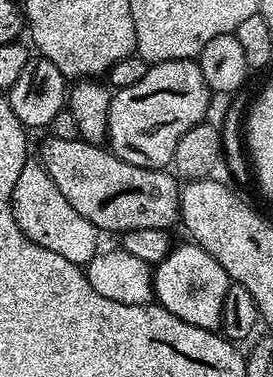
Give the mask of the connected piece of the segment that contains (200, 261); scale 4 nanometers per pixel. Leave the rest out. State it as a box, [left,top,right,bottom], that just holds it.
[153,241,231,331]

